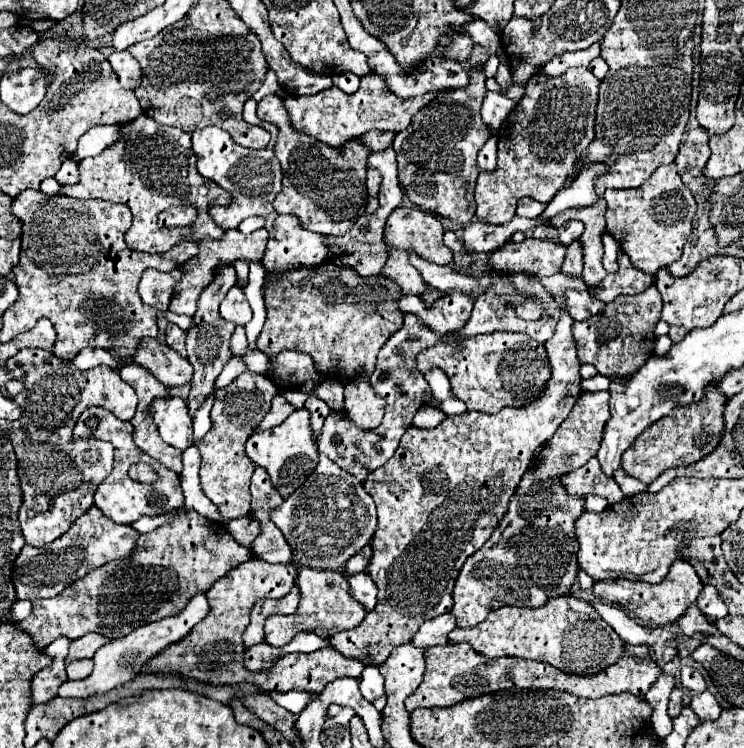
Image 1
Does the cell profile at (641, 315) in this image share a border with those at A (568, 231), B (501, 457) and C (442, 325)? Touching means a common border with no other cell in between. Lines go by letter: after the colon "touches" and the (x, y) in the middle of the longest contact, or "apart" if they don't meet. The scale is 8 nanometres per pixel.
A: apart
B: touches (575, 344)
C: apart

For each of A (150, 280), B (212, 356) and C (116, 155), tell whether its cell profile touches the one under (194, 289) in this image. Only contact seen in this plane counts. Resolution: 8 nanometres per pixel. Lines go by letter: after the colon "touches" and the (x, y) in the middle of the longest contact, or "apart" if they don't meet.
A: touches (174, 288)
B: touches (208, 285)
C: touches (211, 237)

